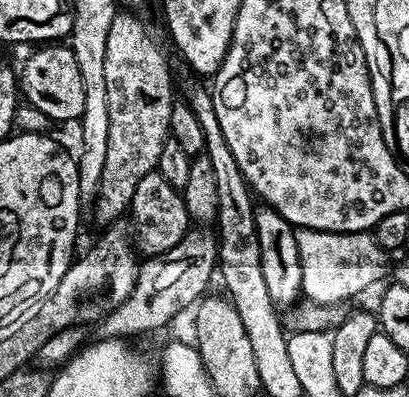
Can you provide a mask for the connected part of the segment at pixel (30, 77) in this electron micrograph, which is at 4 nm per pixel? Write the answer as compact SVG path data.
M51 42L35 50L24 62L23 69L20 67L17 72L22 99L26 103L28 100L41 115L51 120L78 121L85 110L85 86L81 82L81 70L77 70L77 58L73 50L59 42Z

